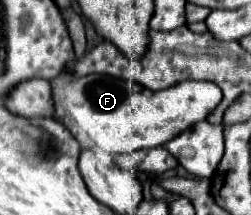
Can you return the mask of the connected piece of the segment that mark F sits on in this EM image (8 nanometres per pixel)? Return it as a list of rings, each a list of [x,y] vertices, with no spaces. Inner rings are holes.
[[[89,74],[65,86],[63,108],[81,126],[93,144],[109,154],[125,154],[163,146],[187,128],[205,120],[221,102],[223,92],[213,82],[185,80],[167,90],[147,90],[105,74]]]

